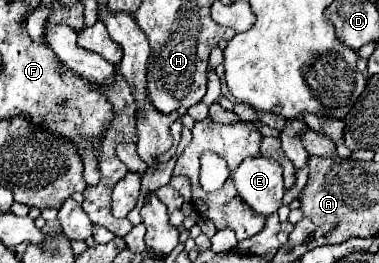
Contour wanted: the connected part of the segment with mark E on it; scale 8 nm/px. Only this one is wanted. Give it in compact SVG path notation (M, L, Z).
M248 157L236 171L234 181L240 197L262 215L272 215L282 201L282 167L266 157Z

